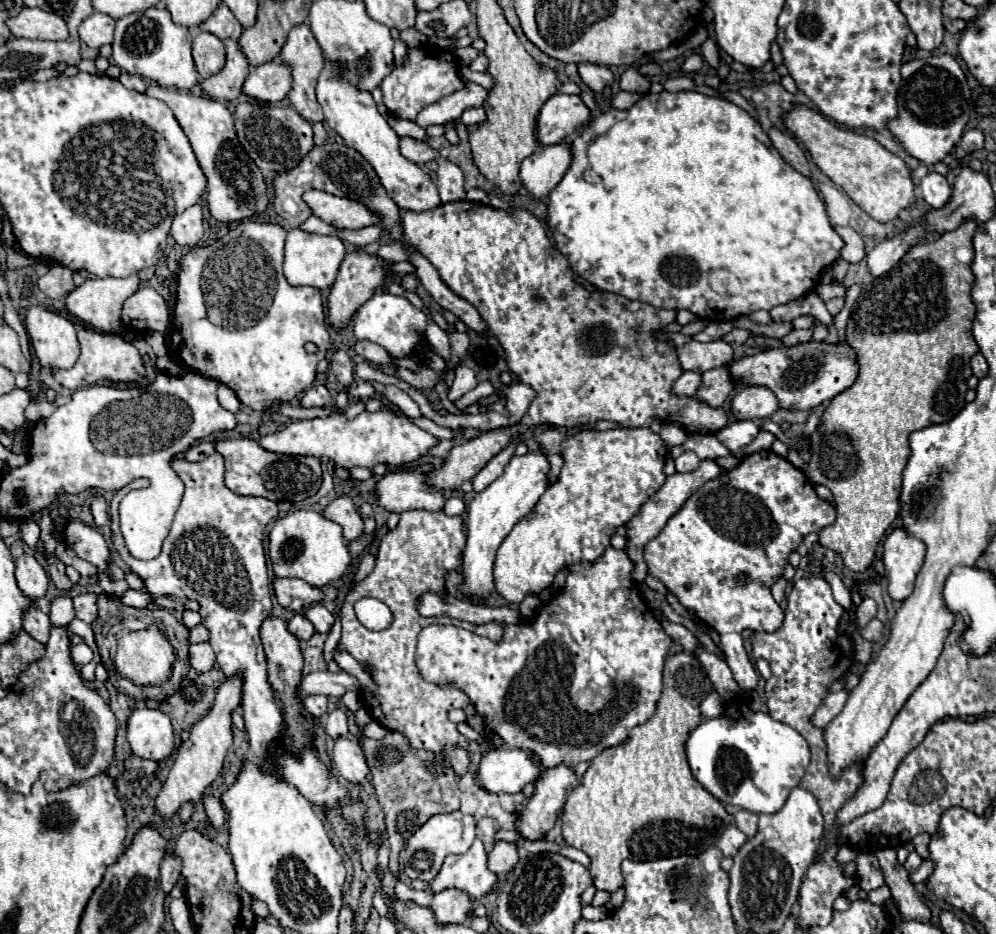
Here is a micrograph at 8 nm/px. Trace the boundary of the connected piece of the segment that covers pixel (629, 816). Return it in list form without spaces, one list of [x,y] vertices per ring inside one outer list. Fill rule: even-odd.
[[[689,652],[669,656],[663,672],[663,694],[653,718],[643,726],[633,728],[623,744],[607,748],[595,756],[579,784],[571,790],[563,808],[563,838],[567,844],[583,850],[591,858],[591,876],[597,890],[615,892],[623,886],[621,862],[625,858],[655,860],[685,854],[697,856],[717,844],[725,824],[733,824],[733,816],[725,806],[695,780],[685,754],[689,732],[703,722],[699,704],[709,692],[711,680],[695,656]]]

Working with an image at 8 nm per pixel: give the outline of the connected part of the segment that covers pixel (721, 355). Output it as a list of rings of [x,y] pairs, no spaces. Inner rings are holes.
[[[693,340],[681,346],[677,352],[681,368],[693,372],[707,372],[733,360],[733,348],[723,340],[713,340],[713,342]]]

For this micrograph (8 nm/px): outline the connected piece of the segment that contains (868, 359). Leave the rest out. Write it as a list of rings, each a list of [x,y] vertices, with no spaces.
[[[965,220],[957,230],[945,232],[933,242],[911,246],[893,272],[875,278],[861,292],[847,322],[847,342],[857,352],[859,376],[851,388],[837,394],[829,402],[821,416],[821,424],[811,434],[807,478],[813,484],[827,486],[833,492],[837,508],[837,520],[819,532],[819,542],[821,546],[835,550],[843,558],[843,564],[853,572],[863,572],[873,564],[885,530],[897,518],[901,474],[911,456],[909,434],[931,424],[947,422],[965,406],[967,378],[973,374],[969,372],[969,358],[979,352],[979,346],[971,334],[971,324],[975,318],[971,288],[975,276],[969,264],[963,268],[963,264],[955,258],[955,250],[959,246],[971,248],[975,228],[975,220]]]

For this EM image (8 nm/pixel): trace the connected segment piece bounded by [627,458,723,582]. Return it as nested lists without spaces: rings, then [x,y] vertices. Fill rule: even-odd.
[[[707,458],[707,460],[701,460],[701,464],[699,464],[699,468],[697,468],[695,472],[667,476],[667,478],[665,478],[665,484],[661,486],[661,490],[657,492],[657,496],[651,496],[651,500],[647,500],[647,504],[641,508],[639,516],[635,516],[635,520],[631,520],[631,524],[627,524],[627,530],[629,530],[629,536],[631,536],[631,538],[629,538],[627,554],[629,554],[629,558],[635,562],[635,570],[633,570],[633,574],[631,574],[631,578],[633,578],[635,582],[643,582],[645,576],[647,576],[647,564],[645,564],[643,558],[643,546],[645,546],[651,538],[655,538],[655,536],[665,528],[667,520],[683,508],[683,504],[687,502],[687,498],[689,498],[695,490],[699,490],[705,482],[715,480],[721,472],[723,472],[723,468],[717,464],[717,460]]]

